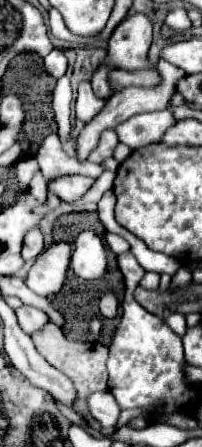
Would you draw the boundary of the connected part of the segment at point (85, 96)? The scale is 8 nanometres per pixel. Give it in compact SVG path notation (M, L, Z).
M82 81L78 85L78 99L76 99L76 117L82 121L90 121L100 113L100 109L106 105L106 99L98 99L94 93L88 91L88 81Z

